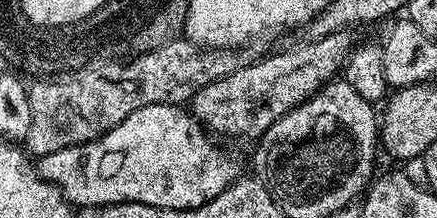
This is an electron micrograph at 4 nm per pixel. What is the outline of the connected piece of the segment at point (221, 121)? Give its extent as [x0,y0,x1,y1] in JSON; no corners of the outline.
[190,32,350,139]

